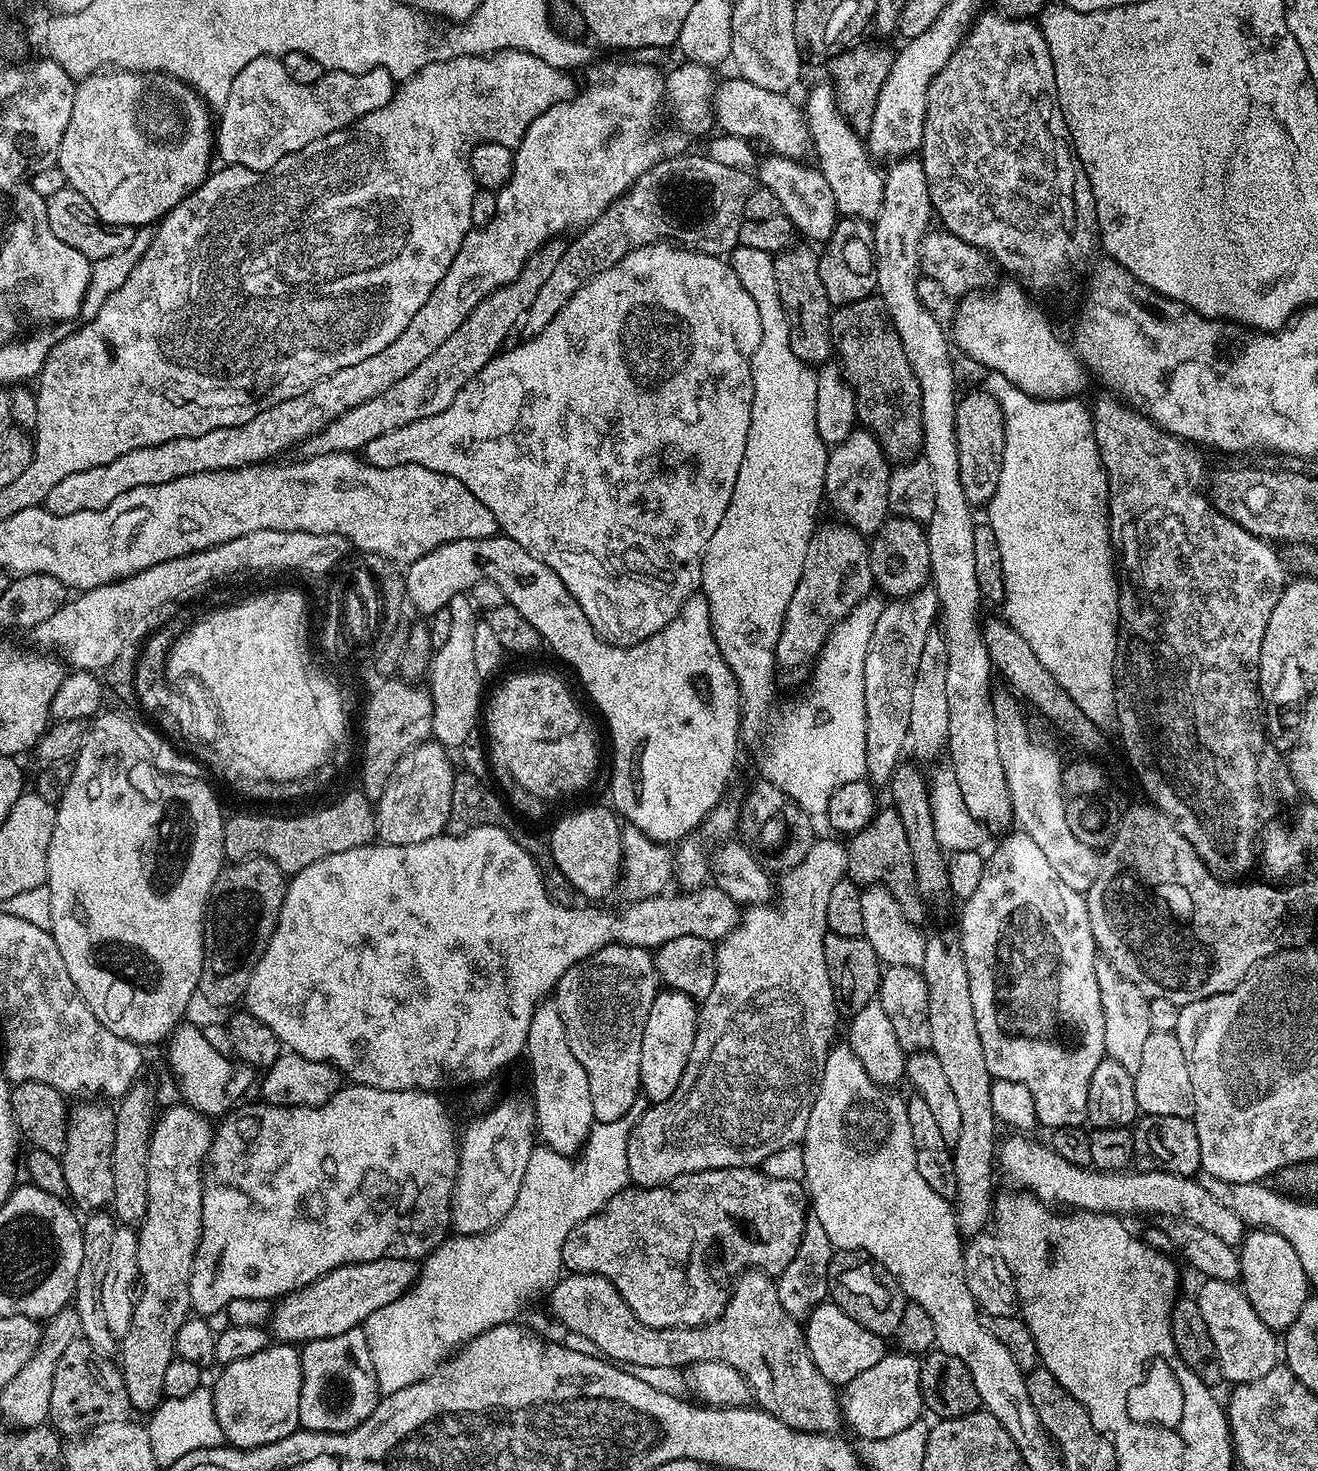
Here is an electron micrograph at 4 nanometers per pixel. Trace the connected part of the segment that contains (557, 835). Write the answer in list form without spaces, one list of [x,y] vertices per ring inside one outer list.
[[[611,807],[605,808],[580,808],[569,816],[564,816],[552,828],[550,847],[552,857],[570,878],[581,897],[589,896],[589,901],[596,902],[599,896],[604,896],[608,891],[617,887],[620,879],[620,869],[623,865],[622,842],[620,841],[621,821]]]

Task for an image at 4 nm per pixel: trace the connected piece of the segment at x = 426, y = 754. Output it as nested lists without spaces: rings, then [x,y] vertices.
[[[425,742],[412,748],[396,763],[375,805],[376,834],[382,844],[413,844],[441,835],[448,827],[450,802],[457,769],[452,769],[449,749]]]

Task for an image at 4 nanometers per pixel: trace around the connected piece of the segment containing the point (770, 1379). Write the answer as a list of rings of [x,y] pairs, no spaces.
[[[749,1270],[741,1274],[726,1310],[718,1319],[698,1328],[646,1327],[634,1318],[615,1286],[592,1272],[565,1275],[552,1285],[548,1298],[557,1322],[565,1324],[568,1332],[590,1338],[597,1351],[609,1361],[636,1370],[680,1370],[703,1360],[726,1362],[749,1384],[755,1403],[778,1418],[778,1422],[786,1422],[786,1426],[803,1432],[836,1434],[841,1431],[841,1401],[837,1389],[818,1374],[804,1341],[801,1321],[786,1314],[786,1306],[778,1302],[776,1282],[769,1273]]]

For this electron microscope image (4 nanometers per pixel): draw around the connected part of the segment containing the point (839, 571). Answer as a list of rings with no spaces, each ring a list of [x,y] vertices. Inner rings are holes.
[[[835,522],[817,527],[812,534],[812,540],[806,550],[806,562],[802,562],[802,570],[798,578],[798,586],[794,586],[794,594],[790,598],[790,606],[784,615],[784,622],[778,646],[776,647],[776,667],[778,669],[778,680],[781,685],[800,684],[809,679],[817,658],[820,656],[822,646],[832,629],[838,627],[841,622],[851,614],[854,606],[858,606],[873,595],[874,585],[872,583],[872,571],[870,570],[870,547],[865,533],[851,528],[843,522]]]

